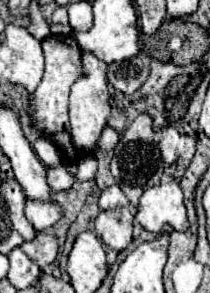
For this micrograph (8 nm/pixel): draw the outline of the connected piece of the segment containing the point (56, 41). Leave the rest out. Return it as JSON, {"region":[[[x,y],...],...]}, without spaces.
{"region":[[[50,35],[42,41],[42,51],[46,59],[46,71],[36,87],[32,101],[34,101],[34,129],[40,133],[48,133],[50,141],[56,145],[62,161],[66,163],[78,163],[84,155],[84,151],[76,145],[72,145],[70,137],[70,125],[68,125],[68,93],[70,87],[82,77],[82,51],[78,49],[78,43],[72,35]]]}

